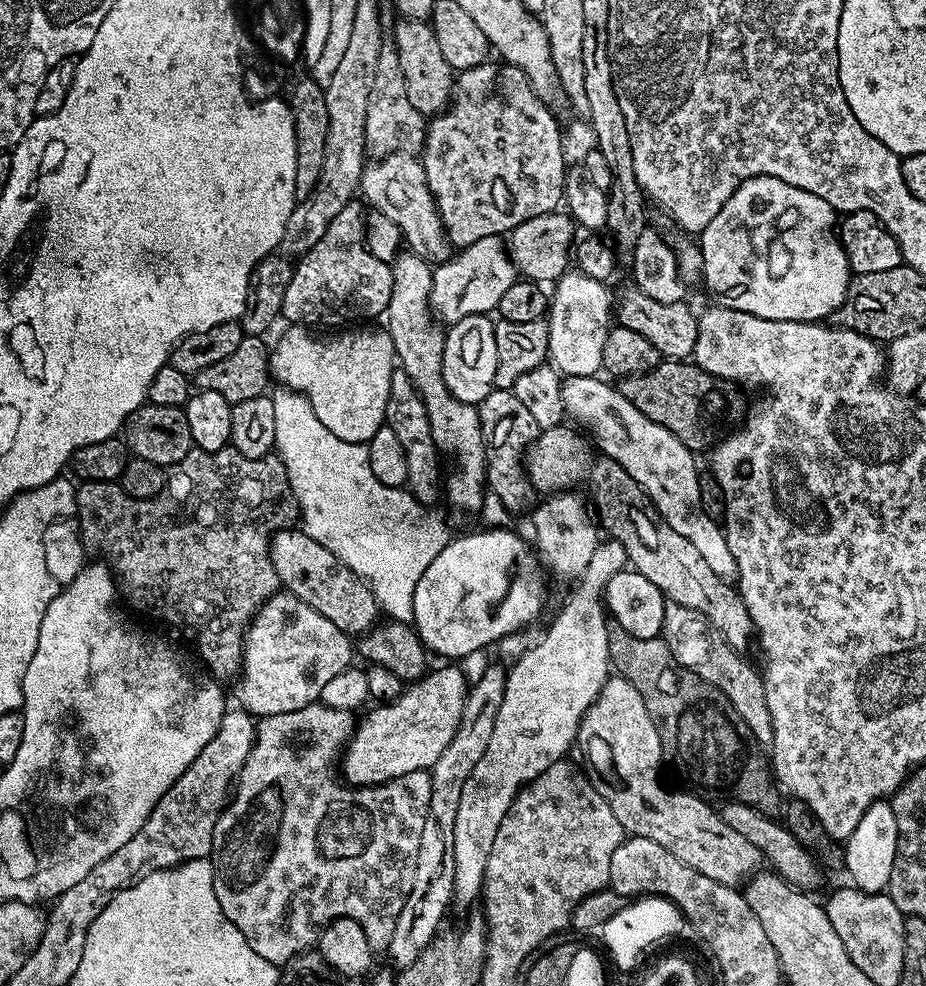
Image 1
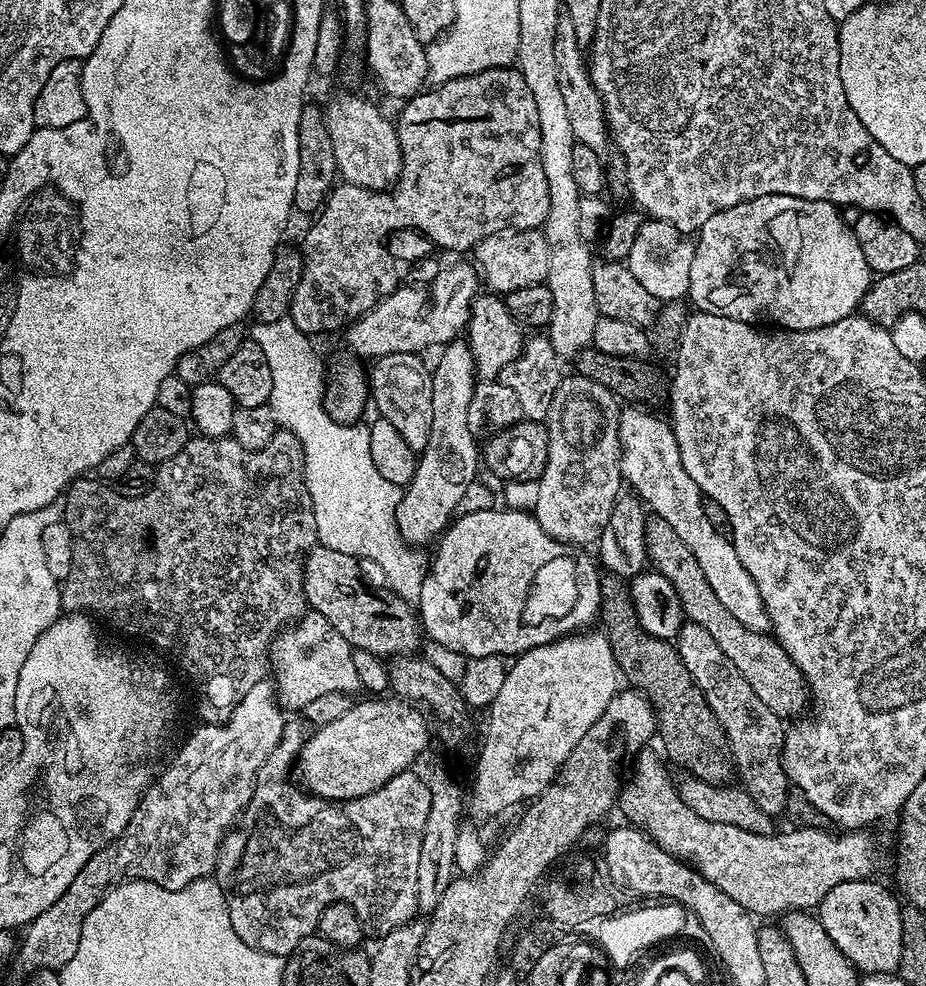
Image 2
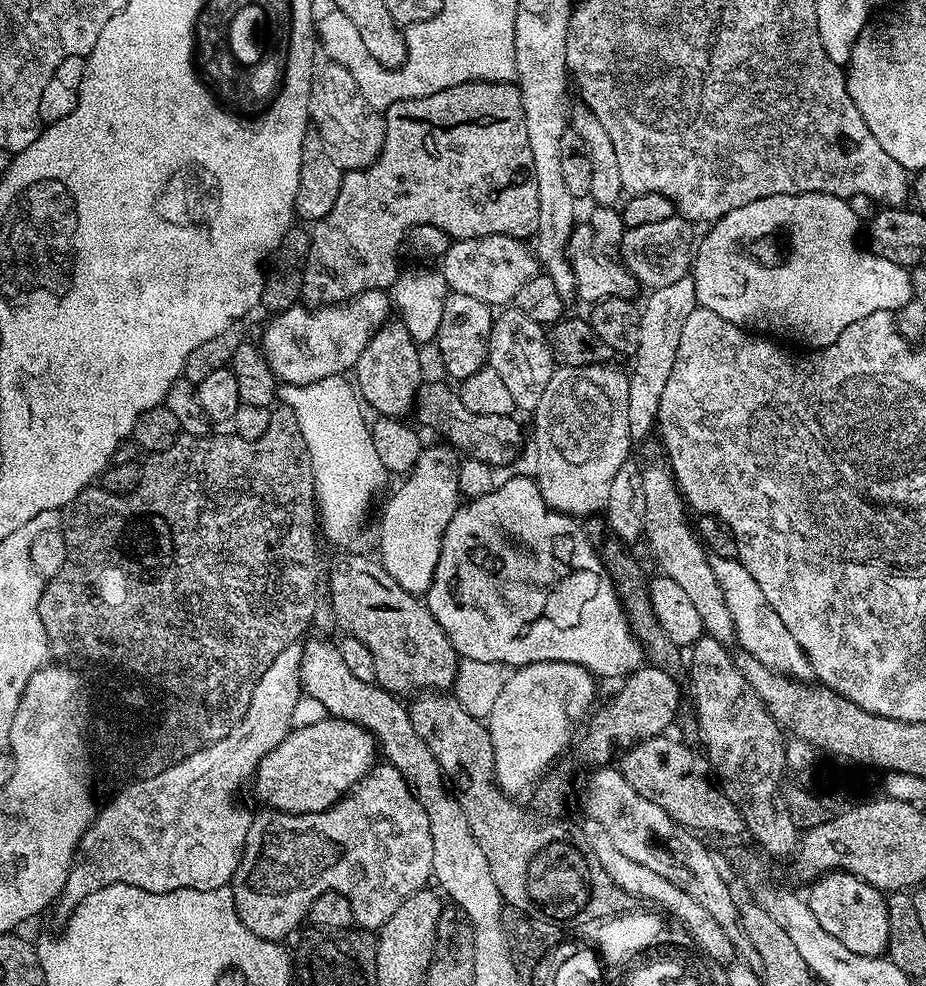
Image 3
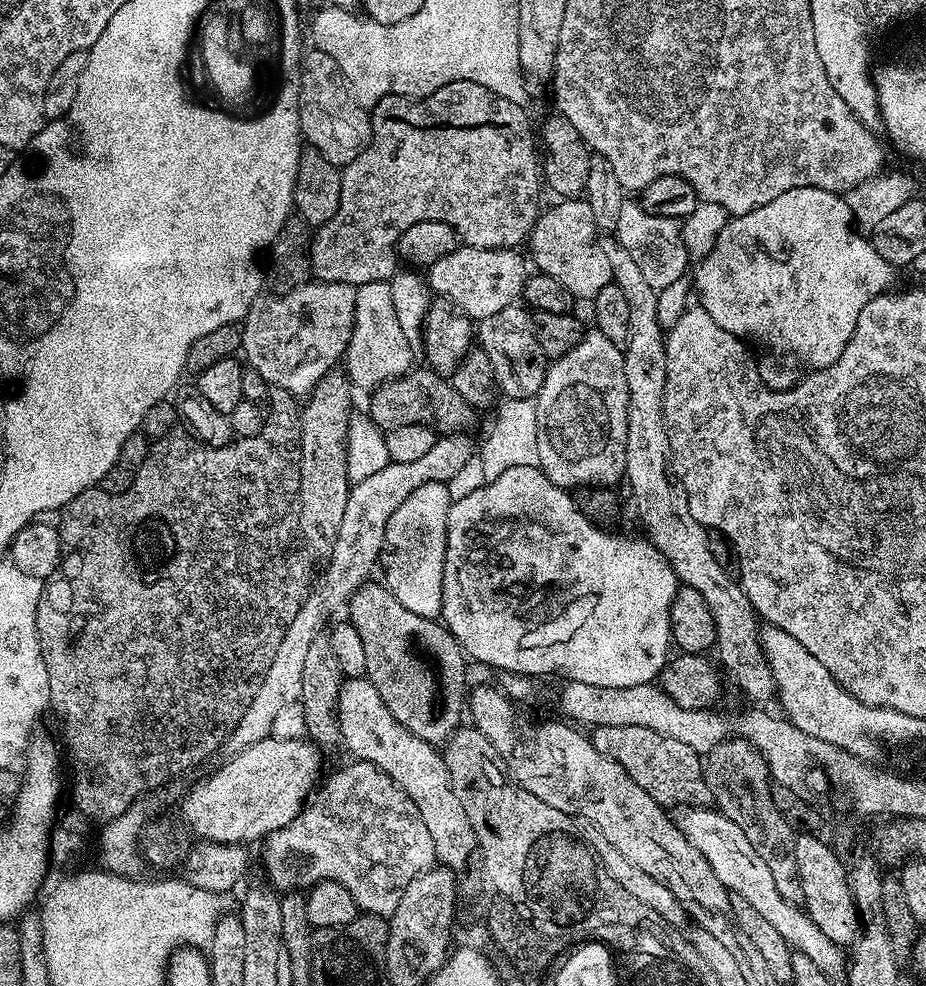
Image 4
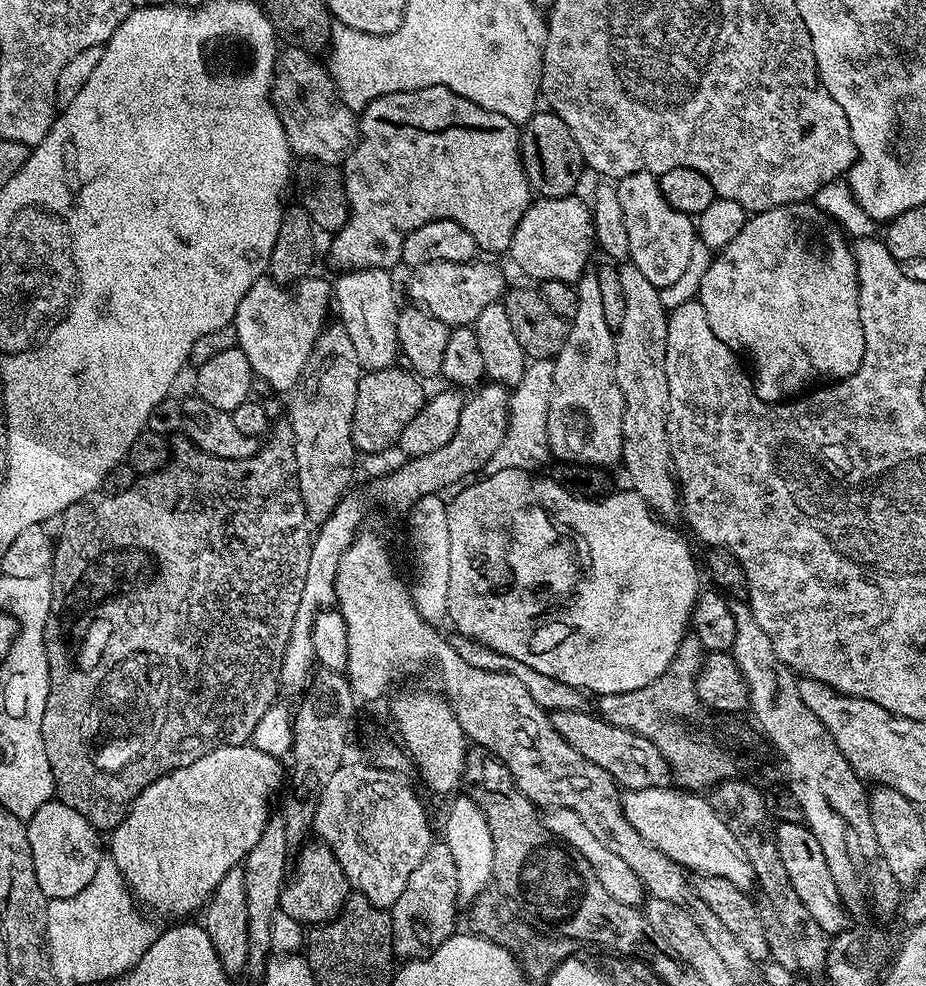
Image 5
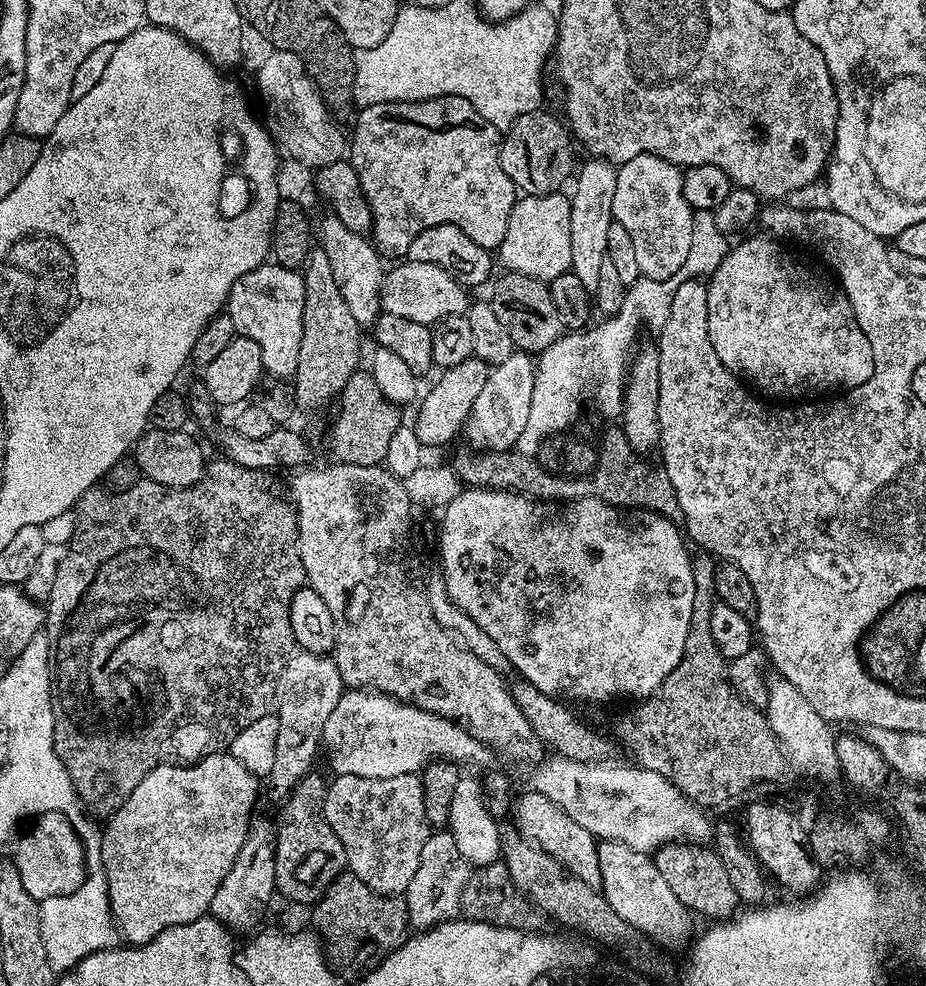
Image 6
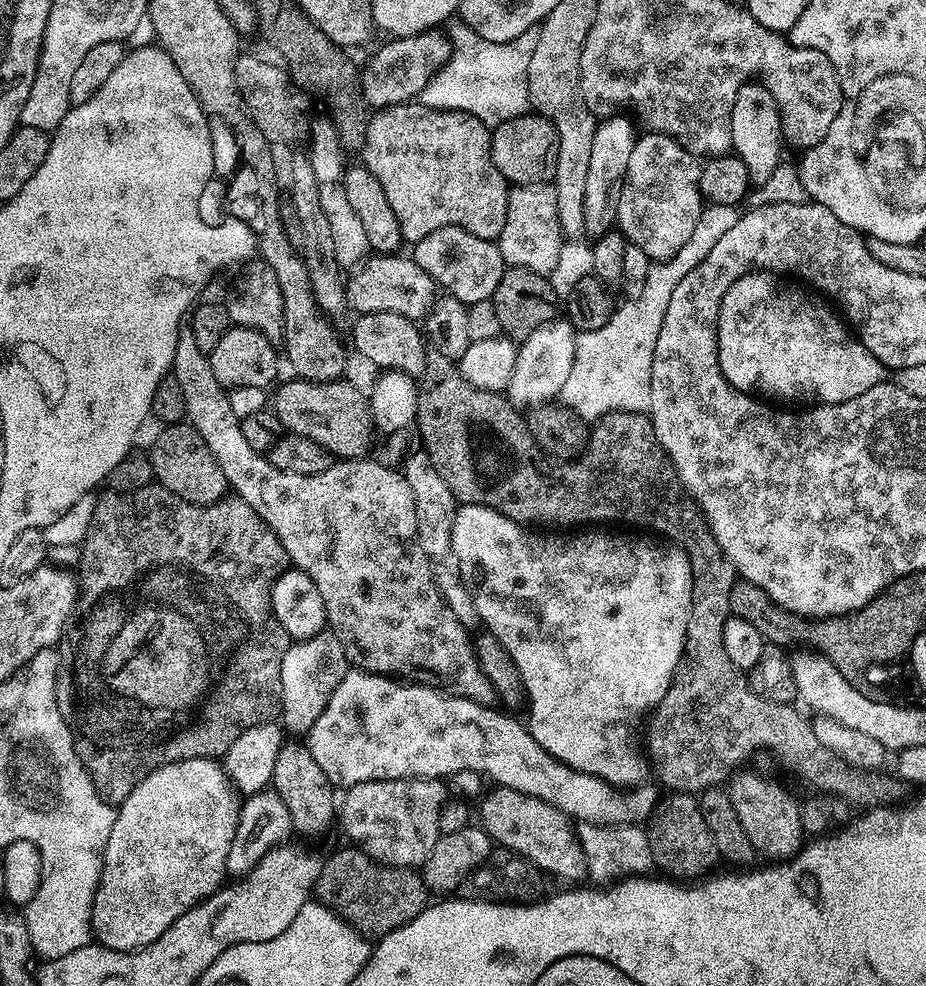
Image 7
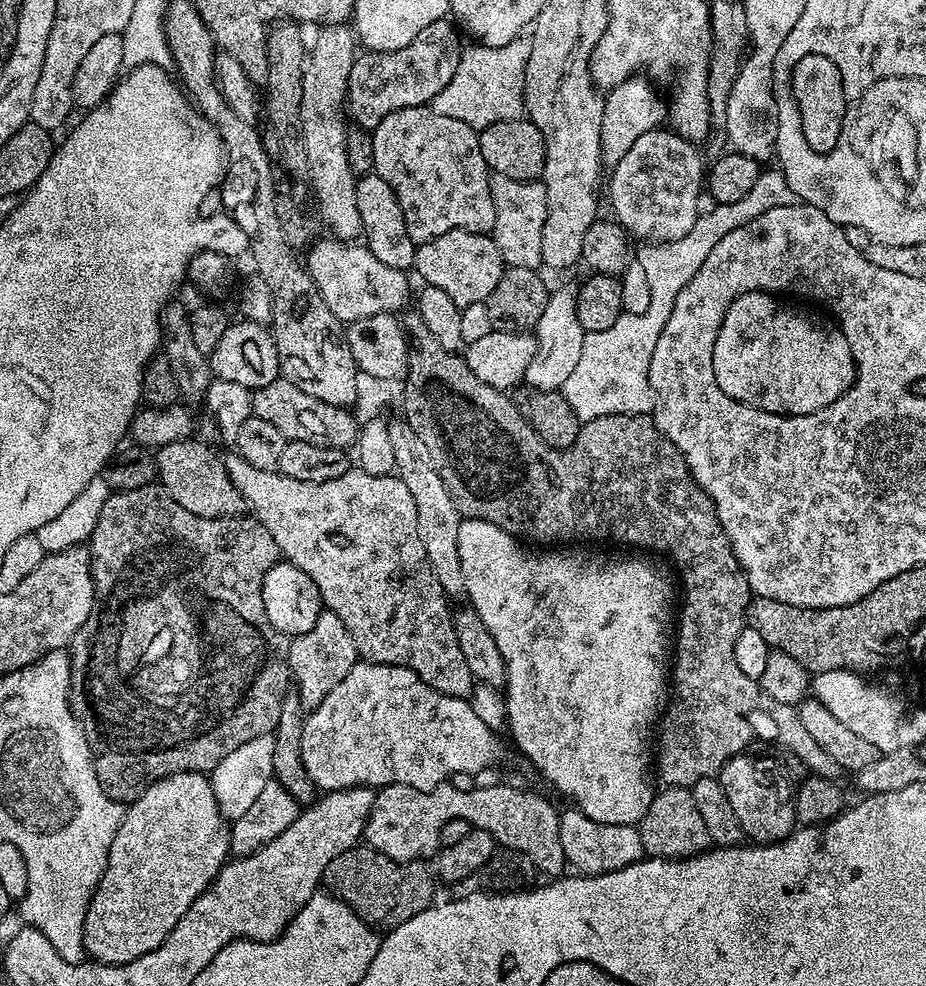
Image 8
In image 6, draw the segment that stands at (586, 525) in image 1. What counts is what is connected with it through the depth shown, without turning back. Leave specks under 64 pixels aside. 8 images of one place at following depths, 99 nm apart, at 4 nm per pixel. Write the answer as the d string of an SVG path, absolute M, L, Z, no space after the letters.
M599 158L585 159L585 164L579 165L574 176L576 189L570 192L572 205L570 206L570 262L571 271L578 274L582 286L586 290L595 294L598 290L598 274L602 271L602 262L608 258L606 250L606 238L610 236L610 226L614 223L612 218L612 207L614 206L614 186L616 185L617 165L609 164L607 160Z

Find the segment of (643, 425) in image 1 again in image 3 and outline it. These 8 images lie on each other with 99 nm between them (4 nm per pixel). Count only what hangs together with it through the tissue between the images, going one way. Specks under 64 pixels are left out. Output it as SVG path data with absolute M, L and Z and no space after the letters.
M728 554L717 555L712 560L712 569L714 578L718 578L718 586L722 586L722 598L726 598L726 610L730 610L730 618L734 618L734 630L736 631L736 640L740 644L739 647L743 651L749 652L754 658L758 658L758 662L762 662L762 666L766 666L770 670L781 672L784 676L791 676L793 680L811 681L813 679L812 667L806 654L798 646L794 634L790 634L790 630L786 630L782 618L778 618L778 614L774 614L770 602L766 602L766 594L762 594L758 582L754 582L754 574L750 574L750 570L746 570L746 566L740 563L739 559Z

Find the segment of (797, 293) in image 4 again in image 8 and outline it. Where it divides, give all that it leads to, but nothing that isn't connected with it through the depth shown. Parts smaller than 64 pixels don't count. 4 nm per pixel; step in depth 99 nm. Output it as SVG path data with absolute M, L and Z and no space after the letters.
M764 290L747 292L733 302L730 310L726 310L726 314L722 318L722 326L718 330L718 338L714 342L714 378L718 382L722 394L734 398L740 404L748 404L751 408L761 408L763 412L775 412L782 416L814 414L818 410L830 406L830 402L837 400L856 381L856 363L852 357L850 342L846 342L846 338L840 333L839 327L831 326L832 328L827 328L826 325L819 324L814 317L807 316L804 312L795 312L792 308L780 308L776 312L776 300L775 295Z

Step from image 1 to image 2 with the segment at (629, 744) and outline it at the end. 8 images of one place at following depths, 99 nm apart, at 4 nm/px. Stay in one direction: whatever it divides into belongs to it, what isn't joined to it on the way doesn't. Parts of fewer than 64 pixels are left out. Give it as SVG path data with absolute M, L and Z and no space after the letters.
M641 751L635 757L636 769L632 772L632 781L625 789L621 789L618 796L619 808L630 819L627 821L647 834L659 848L691 864L711 884L718 886L722 894L734 898L734 902L752 913L753 917L819 909L822 898L826 898L834 886L851 880L866 880L873 875L876 860L872 857L872 840L867 836L867 831L844 830L839 833L841 836L835 836L828 828L793 827L788 830L792 832L777 831L771 836L763 836L750 830L738 830L738 826L726 826L723 822L706 822L706 818L698 818L698 814L694 814L694 810L682 802L677 785L674 780L672 784L664 769L665 761L648 751Z

